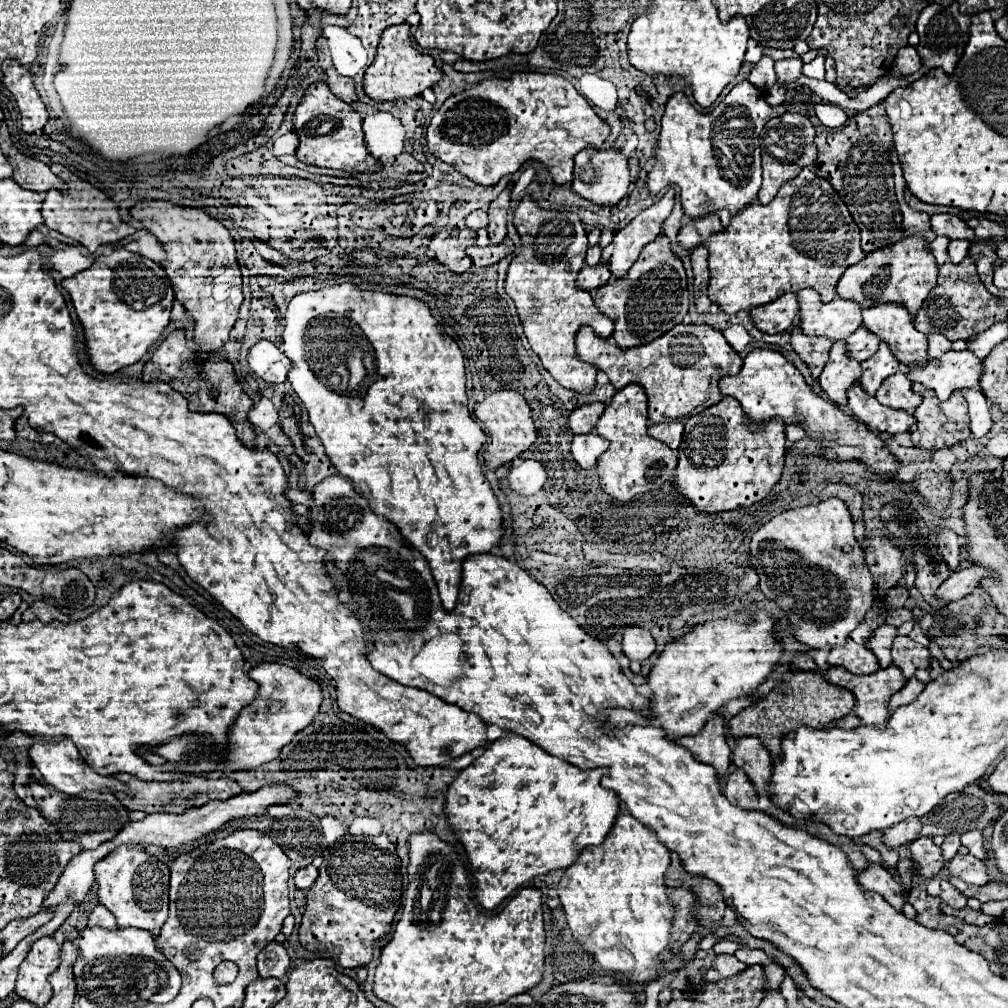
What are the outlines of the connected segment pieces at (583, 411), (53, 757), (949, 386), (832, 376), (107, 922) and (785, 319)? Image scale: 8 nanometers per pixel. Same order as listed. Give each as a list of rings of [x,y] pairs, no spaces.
[[[584,404],[576,410],[570,412],[570,430],[574,434],[588,434],[588,432],[594,432],[594,426],[598,422],[598,418],[602,416],[604,412],[604,406],[606,404]]]
[[[60,738],[56,742],[34,742],[28,750],[32,762],[36,764],[36,768],[40,770],[42,778],[46,784],[54,786],[56,790],[64,792],[64,794],[80,794],[82,790],[124,790],[124,792],[130,792],[122,782],[118,782],[116,778],[112,776],[100,776],[96,772],[92,772],[92,768],[88,764],[84,764],[84,758],[78,754],[76,746],[72,744],[70,738]]]
[[[948,350],[940,358],[928,358],[922,366],[914,364],[906,376],[910,382],[920,382],[934,390],[940,400],[946,400],[954,390],[976,388],[982,374],[982,360],[970,350]]]
[[[836,340],[830,350],[830,360],[824,366],[818,382],[830,400],[834,400],[838,406],[844,406],[846,390],[860,378],[860,372],[860,362],[852,360],[852,356],[844,352],[844,340]]]
[[[98,904],[92,914],[88,916],[88,926],[100,926],[100,928],[106,928],[106,930],[118,930],[116,926],[116,920],[114,916],[110,914],[110,910],[102,904]]]
[[[784,294],[770,304],[764,304],[760,308],[752,308],[750,314],[754,318],[756,328],[768,334],[778,334],[784,330],[790,330],[790,326],[796,322],[796,294]]]

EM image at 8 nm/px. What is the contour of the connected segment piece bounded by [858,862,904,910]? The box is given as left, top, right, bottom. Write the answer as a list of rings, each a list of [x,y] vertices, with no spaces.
[[[870,862],[870,866],[864,868],[864,872],[858,872],[858,882],[866,890],[878,892],[896,910],[902,910],[902,906],[904,906],[902,888],[900,888],[900,884],[894,880],[894,876],[884,866]]]

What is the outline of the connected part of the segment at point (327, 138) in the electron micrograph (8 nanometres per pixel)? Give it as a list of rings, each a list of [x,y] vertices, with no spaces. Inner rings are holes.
[[[314,82],[306,90],[294,114],[294,132],[300,138],[296,156],[306,164],[336,168],[346,172],[380,172],[382,170],[382,162],[374,158],[366,148],[362,118],[350,104],[346,104],[336,94],[332,94],[326,82]]]

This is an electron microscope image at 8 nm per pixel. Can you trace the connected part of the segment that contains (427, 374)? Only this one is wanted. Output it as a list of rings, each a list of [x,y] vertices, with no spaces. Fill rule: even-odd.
[[[352,282],[322,286],[320,290],[302,292],[296,294],[290,300],[290,324],[284,326],[282,334],[282,352],[294,362],[294,368],[288,372],[288,380],[298,394],[298,398],[304,402],[310,422],[316,428],[316,434],[320,436],[326,454],[330,462],[336,466],[336,470],[342,476],[348,476],[354,482],[356,492],[360,492],[368,502],[372,512],[388,518],[398,526],[402,536],[422,552],[422,556],[428,560],[432,568],[432,576],[438,584],[442,606],[454,608],[458,598],[458,584],[460,584],[460,572],[464,556],[470,556],[474,552],[490,552],[492,546],[496,546],[502,538],[502,514],[498,508],[498,500],[486,482],[482,468],[478,466],[478,452],[482,444],[486,442],[484,430],[478,426],[476,420],[472,420],[468,408],[466,408],[466,378],[464,378],[464,356],[456,344],[454,338],[446,336],[442,332],[440,322],[432,316],[430,306],[424,300],[410,298],[410,296],[396,296],[396,294],[382,294],[372,290],[360,290]],[[326,320],[348,320],[352,322],[348,328],[344,324],[324,324]]]

